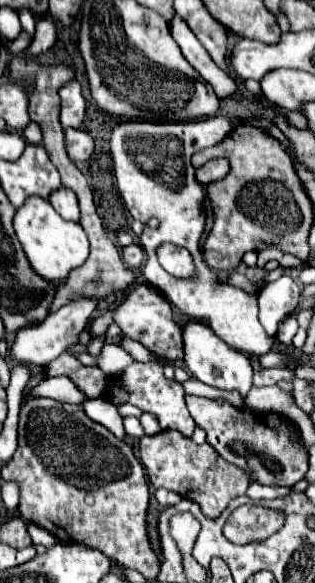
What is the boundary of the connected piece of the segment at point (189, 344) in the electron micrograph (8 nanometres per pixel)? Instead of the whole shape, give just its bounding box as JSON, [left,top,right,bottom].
[184,323,252,399]

